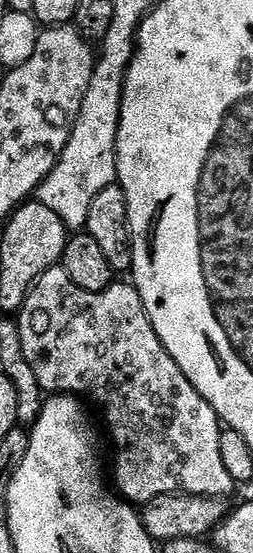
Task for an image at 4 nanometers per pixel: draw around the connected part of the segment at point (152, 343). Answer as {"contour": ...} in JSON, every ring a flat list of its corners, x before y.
{"contour":[[62,265,50,267,27,294,17,322,25,361,29,361,44,393,88,395,103,406,107,431,119,446,115,451,113,487,128,503,142,505,153,501,153,497,178,494,222,499,237,491,237,484,229,477,229,469,225,469,221,458,224,428,219,414,193,389,189,377,181,373,181,365,169,357,149,321,139,290,130,282,116,281,101,293,89,293,69,281,69,273]]}

